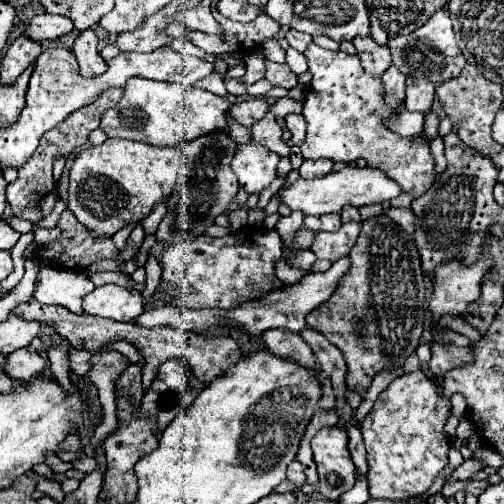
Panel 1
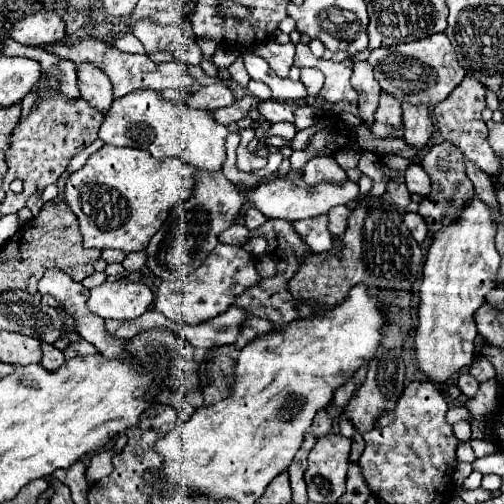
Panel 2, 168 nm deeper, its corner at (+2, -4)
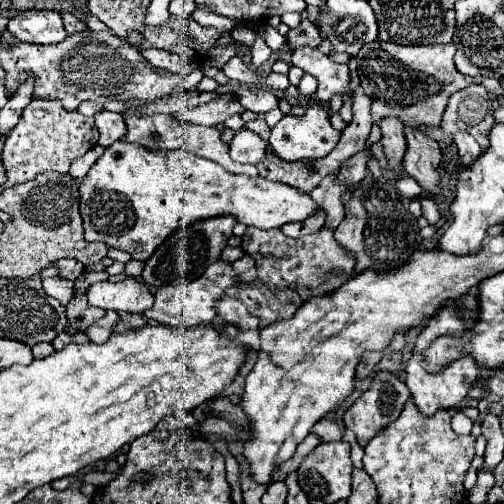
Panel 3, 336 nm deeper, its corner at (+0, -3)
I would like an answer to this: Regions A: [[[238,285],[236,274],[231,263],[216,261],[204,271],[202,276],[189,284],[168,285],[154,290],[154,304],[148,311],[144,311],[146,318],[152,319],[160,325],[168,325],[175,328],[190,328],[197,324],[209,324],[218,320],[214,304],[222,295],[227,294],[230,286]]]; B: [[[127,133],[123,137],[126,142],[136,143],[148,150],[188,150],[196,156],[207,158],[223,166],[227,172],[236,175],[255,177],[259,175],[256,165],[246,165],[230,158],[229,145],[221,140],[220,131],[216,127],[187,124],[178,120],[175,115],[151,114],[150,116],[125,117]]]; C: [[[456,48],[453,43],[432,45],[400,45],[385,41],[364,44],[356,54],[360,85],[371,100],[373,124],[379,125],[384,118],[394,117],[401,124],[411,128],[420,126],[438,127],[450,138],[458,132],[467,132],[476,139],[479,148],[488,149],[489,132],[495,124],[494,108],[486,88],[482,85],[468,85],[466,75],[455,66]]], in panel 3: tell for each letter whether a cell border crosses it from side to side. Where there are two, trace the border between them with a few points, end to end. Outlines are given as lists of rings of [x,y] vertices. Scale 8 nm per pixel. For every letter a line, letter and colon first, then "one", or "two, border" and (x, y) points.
A: one
B: one
C: two, border (469, 85), (456, 91), (448, 99), (442, 115), (441, 126)

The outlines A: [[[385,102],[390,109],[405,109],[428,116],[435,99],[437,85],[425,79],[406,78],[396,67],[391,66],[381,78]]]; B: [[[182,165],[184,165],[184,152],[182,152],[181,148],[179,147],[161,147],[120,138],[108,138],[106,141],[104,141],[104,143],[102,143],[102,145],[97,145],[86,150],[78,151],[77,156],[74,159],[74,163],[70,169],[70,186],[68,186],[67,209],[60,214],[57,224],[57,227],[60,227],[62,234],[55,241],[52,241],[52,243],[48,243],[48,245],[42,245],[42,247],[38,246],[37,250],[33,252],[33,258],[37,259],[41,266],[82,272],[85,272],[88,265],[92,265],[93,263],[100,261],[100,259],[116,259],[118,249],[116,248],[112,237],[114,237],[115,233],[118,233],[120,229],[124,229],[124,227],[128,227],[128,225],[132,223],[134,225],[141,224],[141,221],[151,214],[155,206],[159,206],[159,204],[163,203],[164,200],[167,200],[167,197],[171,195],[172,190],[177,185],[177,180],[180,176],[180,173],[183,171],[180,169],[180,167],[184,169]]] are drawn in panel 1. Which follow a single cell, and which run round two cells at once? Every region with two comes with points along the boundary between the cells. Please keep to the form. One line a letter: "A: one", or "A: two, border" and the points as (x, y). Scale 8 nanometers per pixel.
A: two, border (407, 78), (404, 82), (403, 108)
B: two, border (67, 208), (93, 236), (111, 238)

